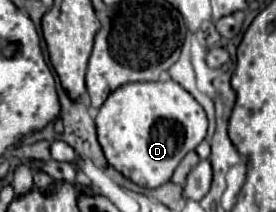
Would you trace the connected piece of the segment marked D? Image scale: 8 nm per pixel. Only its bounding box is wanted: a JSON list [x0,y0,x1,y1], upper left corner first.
[95,80,207,188]

